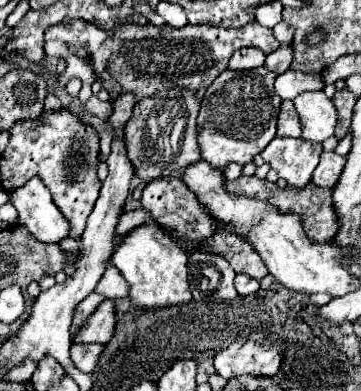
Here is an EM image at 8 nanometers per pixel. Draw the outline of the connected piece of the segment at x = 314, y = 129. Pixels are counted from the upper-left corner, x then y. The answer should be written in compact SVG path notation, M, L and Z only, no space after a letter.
M302 92L294 98L296 112L302 122L302 138L310 142L324 142L334 134L336 128L336 108L326 94Z

